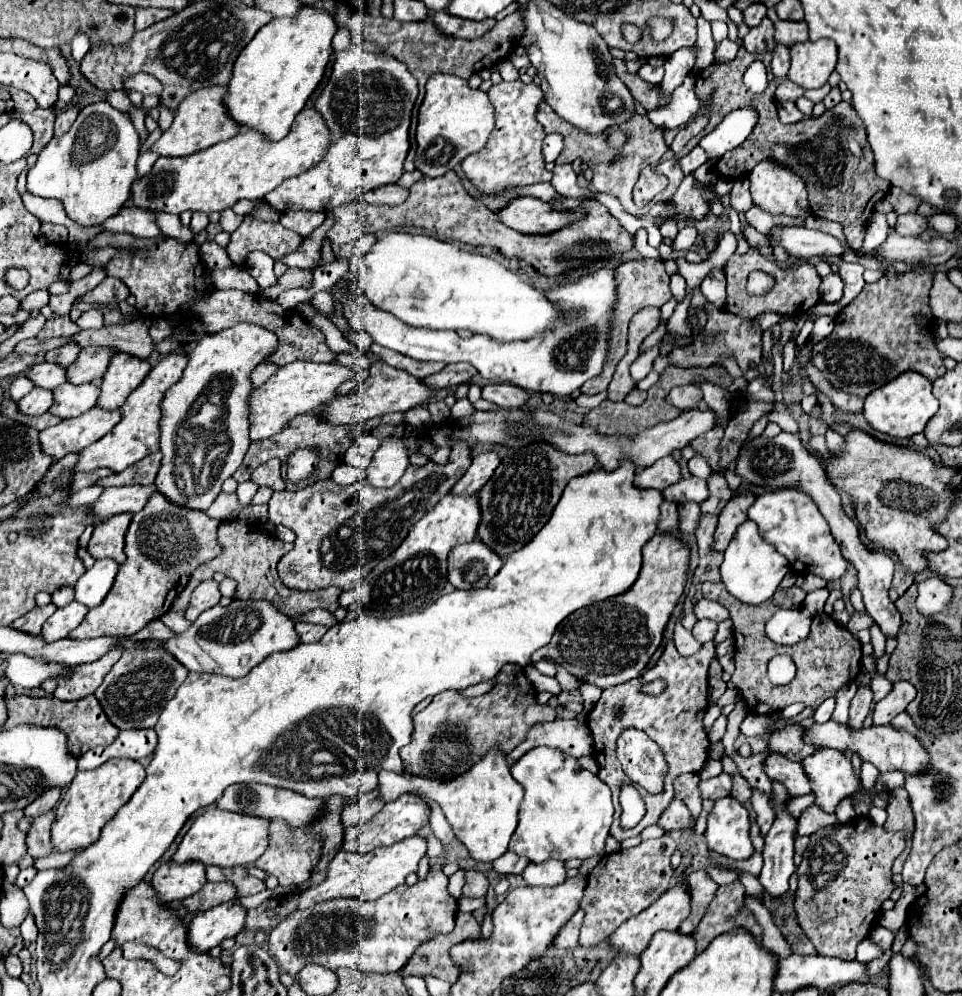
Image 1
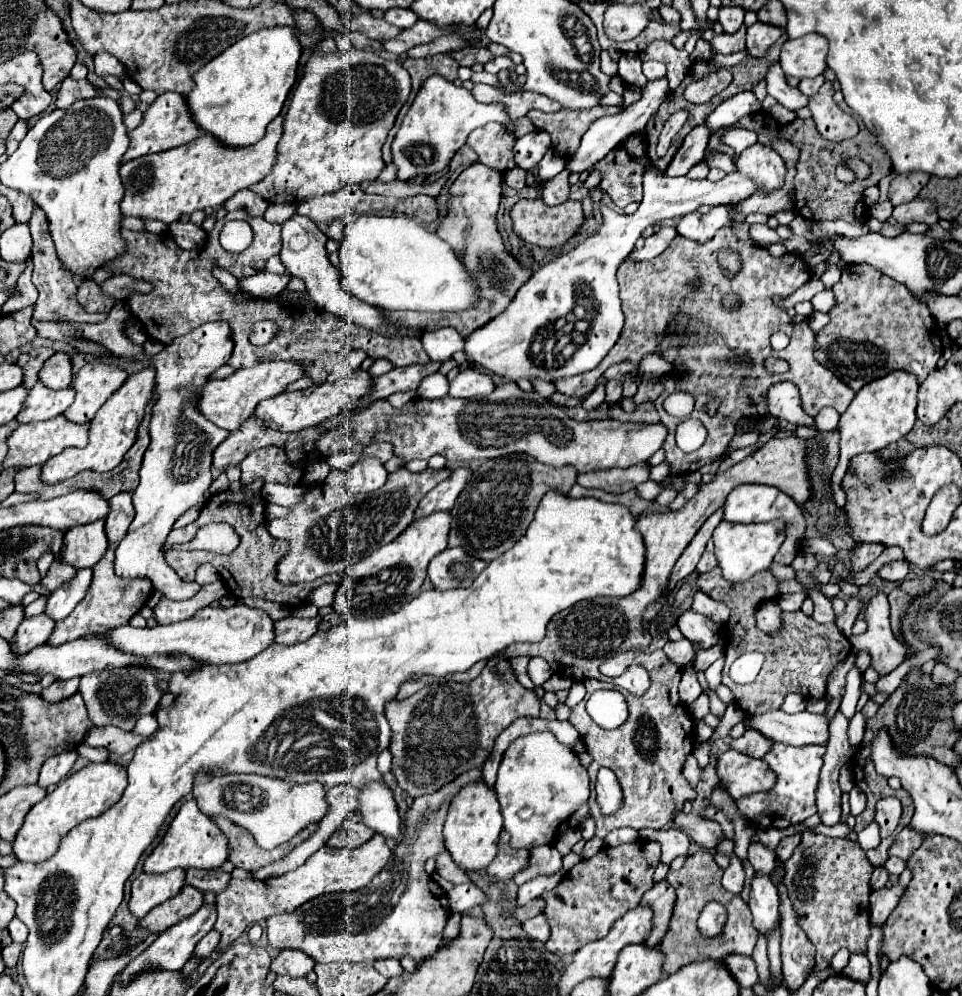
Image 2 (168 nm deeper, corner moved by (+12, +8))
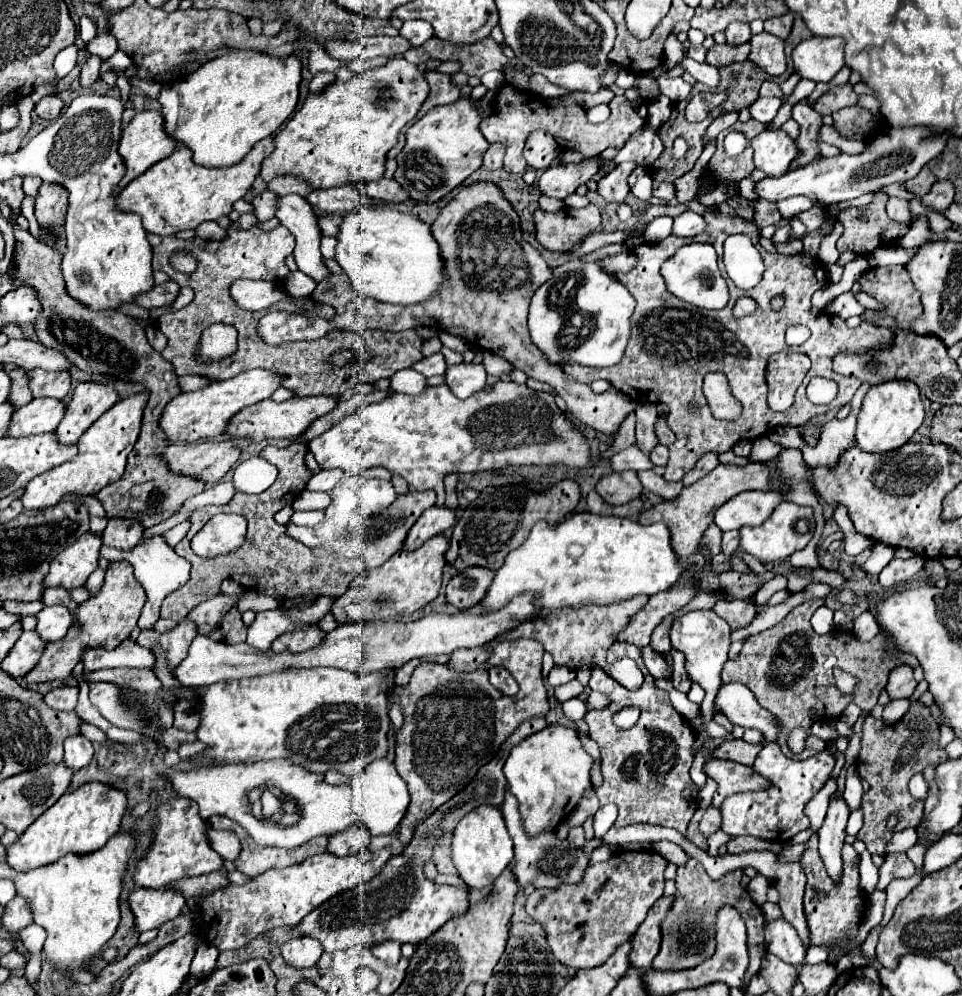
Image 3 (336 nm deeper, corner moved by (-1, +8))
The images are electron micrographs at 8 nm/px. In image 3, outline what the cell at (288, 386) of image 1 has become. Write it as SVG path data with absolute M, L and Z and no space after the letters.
M251 369L245 371L233 379L227 381L217 381L211 383L199 391L189 391L189 393L179 393L175 399L171 399L171 405L167 405L161 413L159 427L165 433L165 439L169 443L199 443L205 439L215 439L223 435L223 429L227 421L239 413L241 409L259 403L263 399L269 399L273 391L281 387L281 381L277 375L265 371L265 369Z

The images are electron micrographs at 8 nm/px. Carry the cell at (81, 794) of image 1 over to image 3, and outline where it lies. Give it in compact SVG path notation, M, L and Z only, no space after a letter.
M87 783L83 787L79 787L77 791L65 793L53 807L49 807L33 825L29 825L29 829L13 843L7 847L7 857L5 863L15 869L17 873L25 873L43 865L51 865L57 859L65 857L67 853L71 855L87 855L93 853L97 849L101 849L117 831L119 831L119 823L123 819L123 815L127 813L127 797L123 791L103 785L103 783Z

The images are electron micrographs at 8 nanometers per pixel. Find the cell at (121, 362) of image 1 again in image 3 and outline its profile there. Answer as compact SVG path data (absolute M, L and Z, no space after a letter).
M79 383L67 401L65 415L55 429L57 441L63 445L73 445L89 425L99 419L117 401L117 393L109 385Z

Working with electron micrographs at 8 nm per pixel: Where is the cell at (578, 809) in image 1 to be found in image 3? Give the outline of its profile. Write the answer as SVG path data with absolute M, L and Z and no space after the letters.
M547 725L543 731L529 735L523 743L511 749L503 773L511 795L519 801L527 835L537 835L543 829L555 829L567 813L577 805L583 791L591 787L589 771L591 755L585 751L577 729L567 725Z

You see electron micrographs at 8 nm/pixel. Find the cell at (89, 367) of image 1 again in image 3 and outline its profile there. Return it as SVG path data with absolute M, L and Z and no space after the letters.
M31 369L25 371L29 385L31 385L31 393L33 399L39 397L53 397L63 401L71 389L71 375L69 373L51 373L51 371L43 371L43 369Z

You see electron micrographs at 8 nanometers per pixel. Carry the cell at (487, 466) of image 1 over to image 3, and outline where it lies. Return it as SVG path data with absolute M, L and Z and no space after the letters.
M431 507L427 509L417 523L411 527L407 539L403 541L403 551L415 551L419 549L425 541L429 541L431 537L443 533L445 529L455 525L455 511L447 509L447 507Z

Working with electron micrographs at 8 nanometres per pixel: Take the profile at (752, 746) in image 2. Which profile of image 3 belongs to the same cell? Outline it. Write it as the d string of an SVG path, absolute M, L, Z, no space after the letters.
M727 737L717 749L711 751L711 757L715 759L731 759L735 763L743 763L743 765L751 765L757 757L757 753L761 751L761 745L749 745L743 739L733 739Z

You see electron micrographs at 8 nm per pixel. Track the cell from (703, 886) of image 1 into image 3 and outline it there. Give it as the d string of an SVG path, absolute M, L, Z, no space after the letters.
M661 897L653 907L643 925L639 927L637 935L631 941L631 951L629 951L629 965L635 969L649 969L653 957L659 951L661 945L661 931L659 923L667 915L667 911L673 905L673 897Z

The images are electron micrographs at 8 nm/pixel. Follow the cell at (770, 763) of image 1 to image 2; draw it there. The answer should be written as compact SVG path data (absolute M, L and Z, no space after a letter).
M730 749L718 757L718 775L726 791L738 799L750 793L766 793L774 787L774 771L764 759L744 757L742 753Z

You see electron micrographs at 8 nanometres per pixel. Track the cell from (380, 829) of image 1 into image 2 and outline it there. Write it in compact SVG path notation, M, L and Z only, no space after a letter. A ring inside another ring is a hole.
M354 813L350 815L342 827L338 831L332 833L332 837L328 839L328 847L348 847L348 849L354 849L354 847L360 847L364 845L366 841L370 841L374 835L374 831L370 831L370 827L364 825L362 821L362 815L360 813ZM344 835L344 837L340 837Z

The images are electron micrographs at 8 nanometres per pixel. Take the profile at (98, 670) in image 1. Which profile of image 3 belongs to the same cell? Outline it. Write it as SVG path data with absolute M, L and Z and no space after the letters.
M65 685L65 687L59 687L59 689L51 689L43 697L43 701L55 711L73 711L75 703L77 703L77 695L79 695L79 687Z

